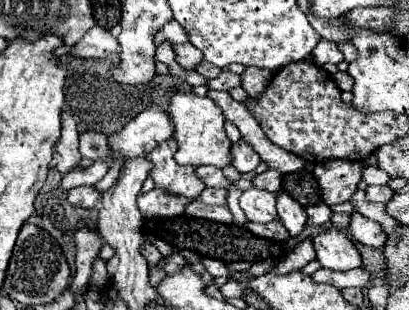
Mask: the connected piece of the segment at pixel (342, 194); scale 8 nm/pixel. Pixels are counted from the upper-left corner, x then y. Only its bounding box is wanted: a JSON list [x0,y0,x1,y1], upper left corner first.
[312,160,362,206]

